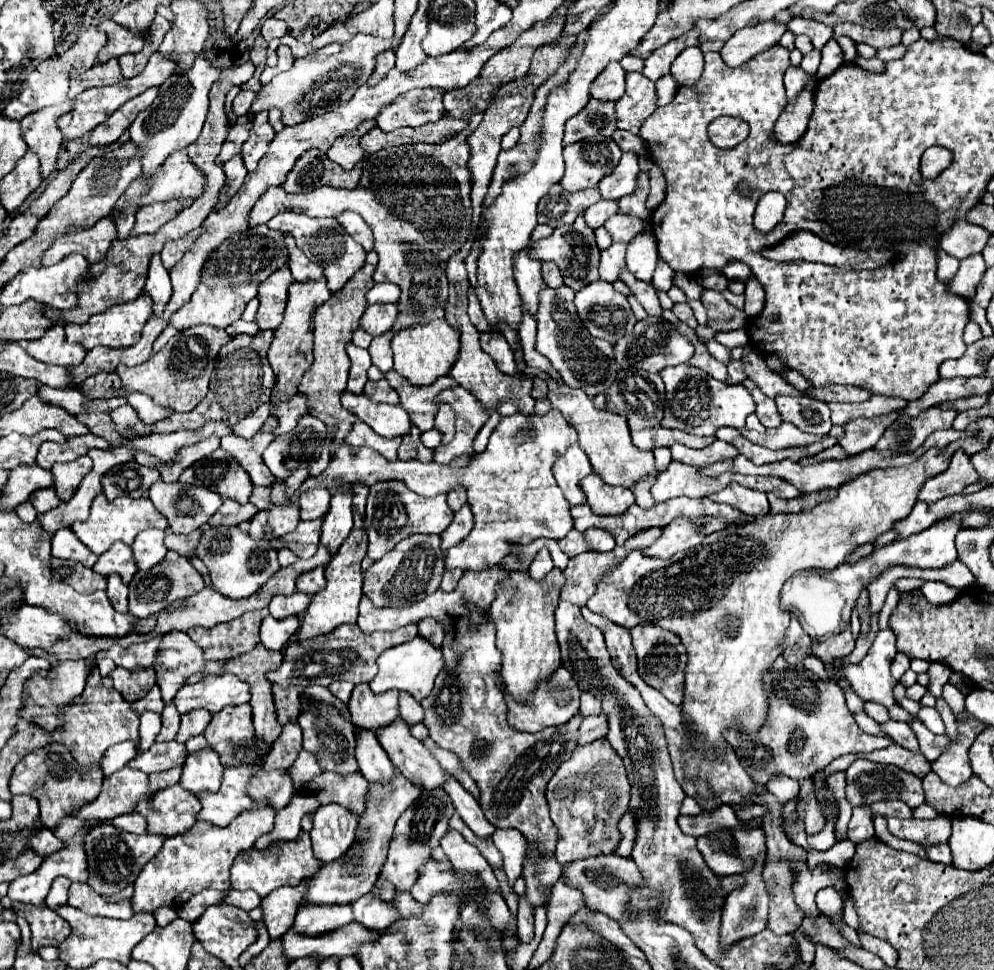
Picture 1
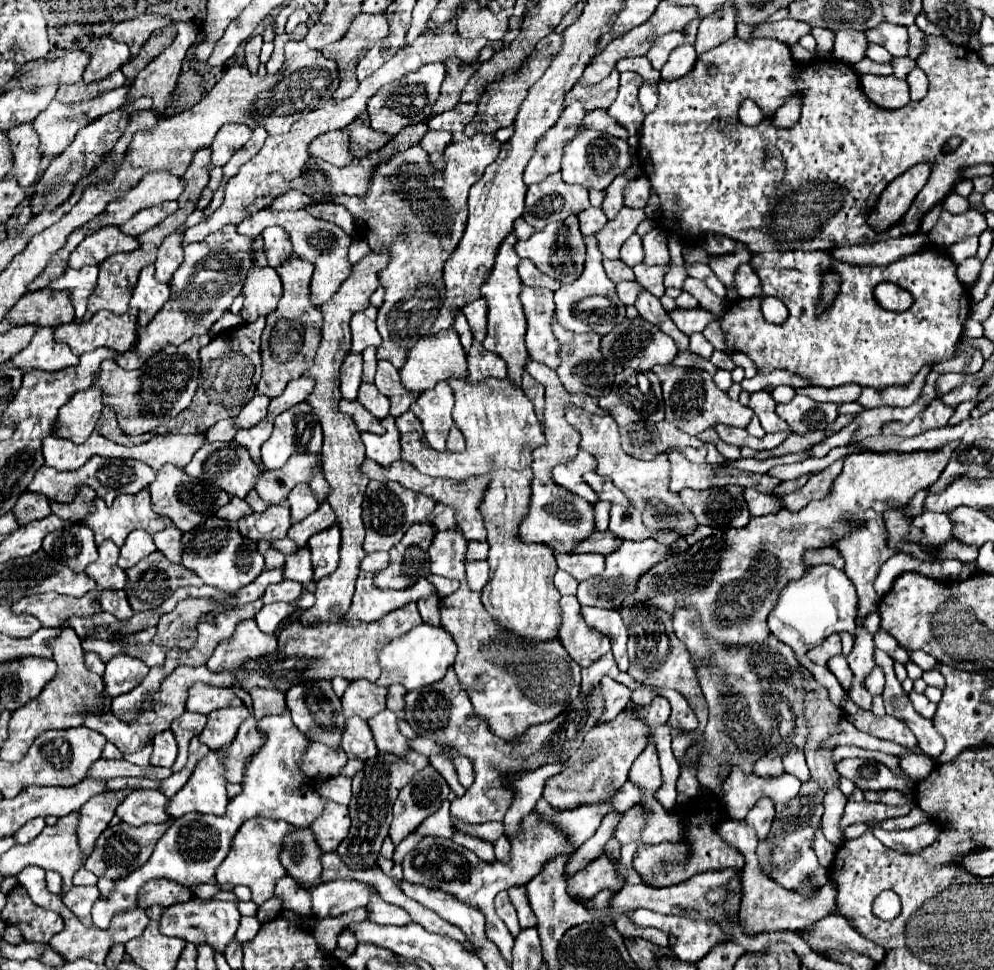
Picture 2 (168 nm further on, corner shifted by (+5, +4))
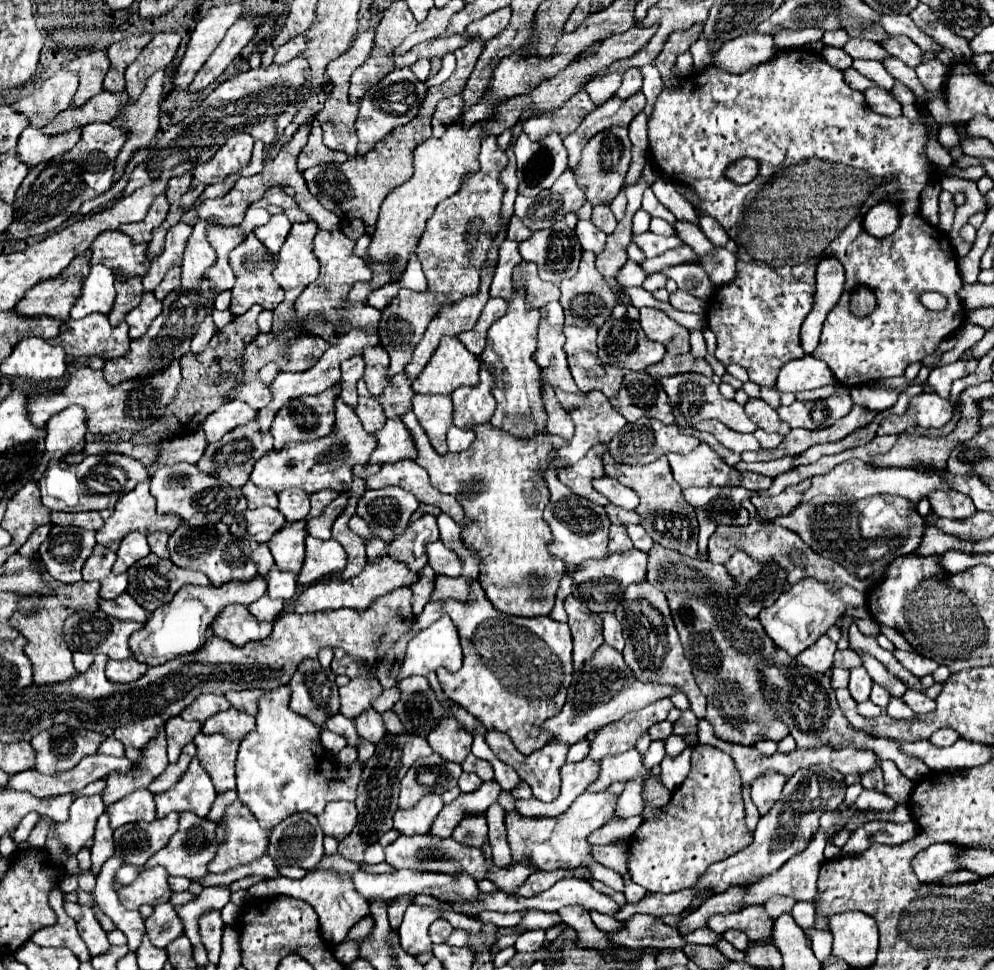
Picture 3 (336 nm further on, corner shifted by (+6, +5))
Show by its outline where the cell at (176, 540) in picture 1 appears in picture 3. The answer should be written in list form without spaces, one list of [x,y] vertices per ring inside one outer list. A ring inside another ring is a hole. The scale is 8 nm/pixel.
[[[154,532],[154,534],[150,534],[150,536],[148,536],[150,550],[152,550],[156,556],[168,558],[168,556],[170,556],[170,552],[168,552],[168,538],[170,538],[168,532]]]

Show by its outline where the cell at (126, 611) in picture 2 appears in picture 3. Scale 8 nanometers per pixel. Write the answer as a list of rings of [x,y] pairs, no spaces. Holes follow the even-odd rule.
[[[128,592],[120,594],[116,600],[100,600],[98,604],[100,604],[100,610],[104,610],[110,618],[146,622],[146,612],[144,612],[144,608],[138,606]]]

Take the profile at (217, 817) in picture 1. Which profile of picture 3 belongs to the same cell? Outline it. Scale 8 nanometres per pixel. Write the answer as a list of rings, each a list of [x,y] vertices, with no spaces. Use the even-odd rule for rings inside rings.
[[[192,758],[182,780],[174,788],[156,794],[154,800],[158,818],[164,818],[170,812],[194,812],[206,816],[216,800],[216,790],[208,772],[196,758]]]

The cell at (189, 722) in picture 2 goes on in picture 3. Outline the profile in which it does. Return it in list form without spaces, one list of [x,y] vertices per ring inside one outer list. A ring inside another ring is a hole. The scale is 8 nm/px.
[[[180,716],[166,722],[166,740],[168,740],[168,760],[174,764],[182,752],[182,748],[194,740],[194,736],[200,732],[202,724],[198,722],[186,722]]]

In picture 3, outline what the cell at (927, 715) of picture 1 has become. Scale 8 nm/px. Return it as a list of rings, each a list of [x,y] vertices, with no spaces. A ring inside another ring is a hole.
[[[908,690],[902,700],[916,712],[916,714],[926,714],[926,712],[932,712],[936,708],[936,702],[930,700],[924,692],[918,692],[918,690]]]

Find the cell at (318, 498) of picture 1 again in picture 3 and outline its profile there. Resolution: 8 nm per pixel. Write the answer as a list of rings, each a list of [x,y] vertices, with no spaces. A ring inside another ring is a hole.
[[[290,488],[278,494],[278,510],[292,524],[298,520],[306,520],[310,516],[310,494],[300,488]]]

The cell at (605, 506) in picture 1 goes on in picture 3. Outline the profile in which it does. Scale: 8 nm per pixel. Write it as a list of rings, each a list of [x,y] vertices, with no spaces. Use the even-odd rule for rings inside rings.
[[[602,476],[602,478],[596,478],[592,480],[592,486],[594,490],[598,490],[600,494],[604,494],[612,504],[620,506],[620,508],[626,508],[626,510],[634,510],[638,506],[638,496],[632,488],[620,484],[616,478],[608,478],[608,476]]]

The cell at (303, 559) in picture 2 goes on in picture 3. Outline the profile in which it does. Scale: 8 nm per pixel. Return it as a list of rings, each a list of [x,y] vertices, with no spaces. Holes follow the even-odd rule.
[[[302,520],[294,524],[286,524],[280,532],[276,532],[276,536],[272,536],[268,546],[280,570],[288,570],[296,574],[302,570],[306,536],[308,532],[306,528],[302,528]]]

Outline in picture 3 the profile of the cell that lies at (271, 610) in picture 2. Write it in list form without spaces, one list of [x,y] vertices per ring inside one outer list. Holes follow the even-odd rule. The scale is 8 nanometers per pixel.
[[[262,596],[260,600],[256,600],[256,602],[252,602],[250,606],[248,606],[248,610],[256,616],[256,620],[260,620],[260,622],[274,622],[278,616],[280,616],[280,612],[282,612],[282,600],[270,600],[268,596]]]

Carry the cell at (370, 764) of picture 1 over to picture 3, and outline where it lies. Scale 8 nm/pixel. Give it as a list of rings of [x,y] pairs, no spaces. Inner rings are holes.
[[[336,714],[334,718],[330,718],[326,722],[326,728],[332,730],[332,732],[336,732],[336,734],[340,734],[340,736],[344,736],[348,740],[348,746],[352,746],[352,748],[356,748],[360,744],[360,736],[356,732],[354,720],[350,720],[350,718],[342,716],[342,714]]]

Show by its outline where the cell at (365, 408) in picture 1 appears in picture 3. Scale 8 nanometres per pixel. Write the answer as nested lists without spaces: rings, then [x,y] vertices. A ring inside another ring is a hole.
[[[336,398],[334,412],[336,412],[336,432],[332,432],[326,438],[310,442],[286,444],[286,448],[282,448],[280,452],[272,450],[268,456],[264,456],[264,460],[258,460],[254,464],[250,480],[258,488],[270,488],[276,494],[286,488],[302,488],[308,494],[322,488],[344,492],[352,482],[352,468],[356,464],[368,462],[370,452],[374,450],[376,444],[376,436],[364,430],[362,422],[358,422],[354,408],[344,404],[340,398]]]

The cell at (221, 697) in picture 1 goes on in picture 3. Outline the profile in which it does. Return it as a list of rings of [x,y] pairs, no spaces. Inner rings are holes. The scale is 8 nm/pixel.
[[[200,694],[180,716],[184,720],[198,720],[198,722],[206,722],[210,716],[228,710],[230,704],[226,700],[226,696],[218,696],[218,694]]]

